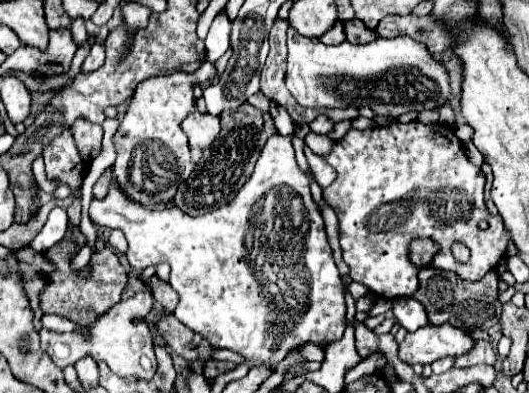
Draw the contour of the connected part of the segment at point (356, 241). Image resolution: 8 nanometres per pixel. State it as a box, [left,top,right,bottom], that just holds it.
[323,120,509,300]

